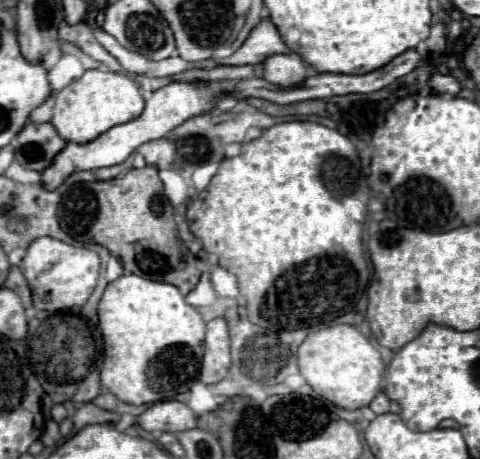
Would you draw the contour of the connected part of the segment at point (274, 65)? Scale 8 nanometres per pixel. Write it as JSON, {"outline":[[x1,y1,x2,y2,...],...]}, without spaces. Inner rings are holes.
{"outline":[[274,53,264,61,264,79,280,87,296,85,306,79,306,63,302,63,304,61,296,53]]}

